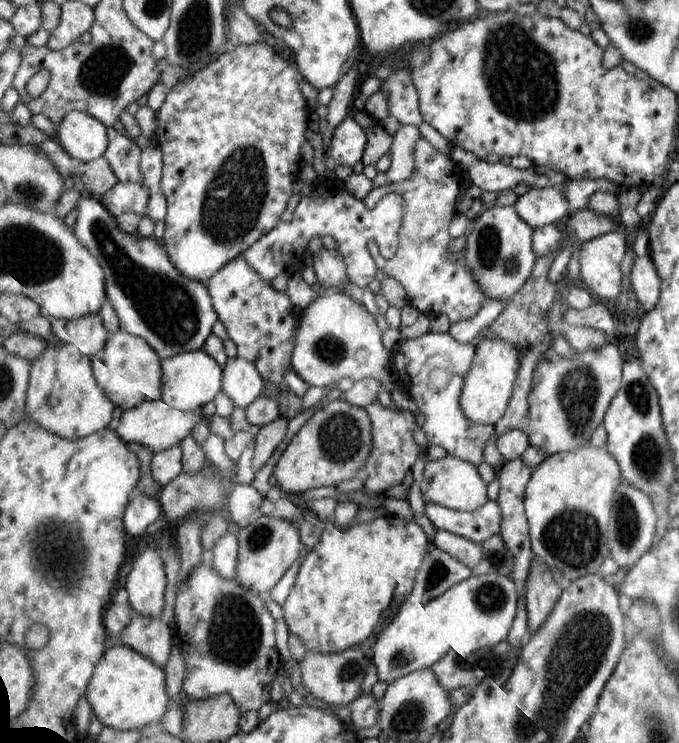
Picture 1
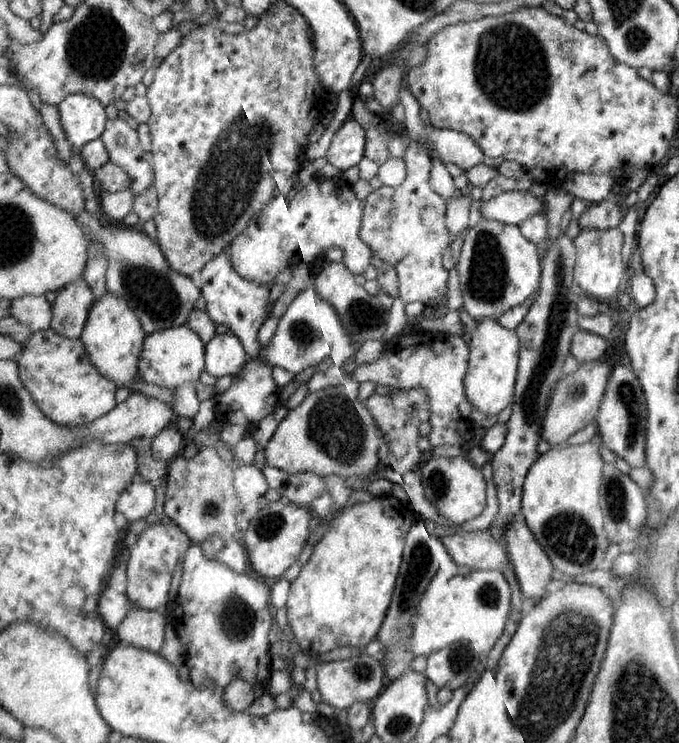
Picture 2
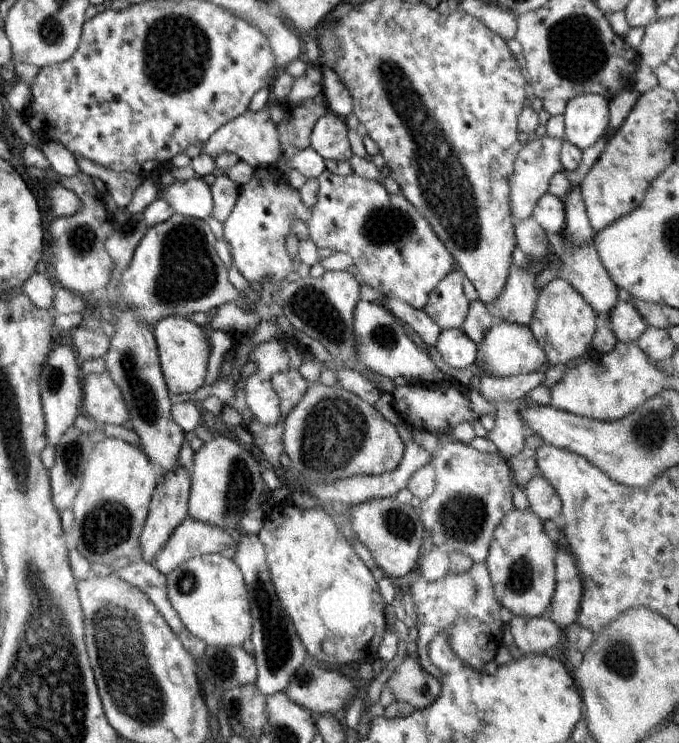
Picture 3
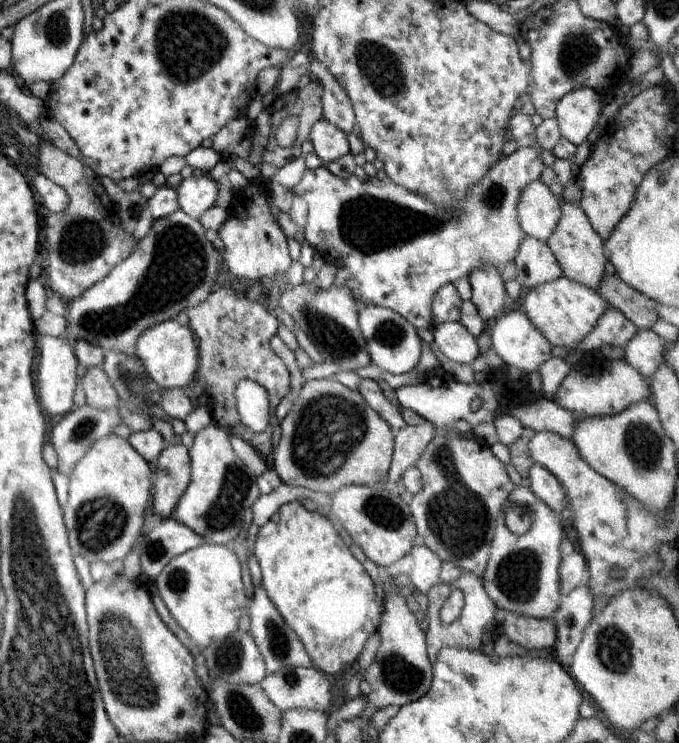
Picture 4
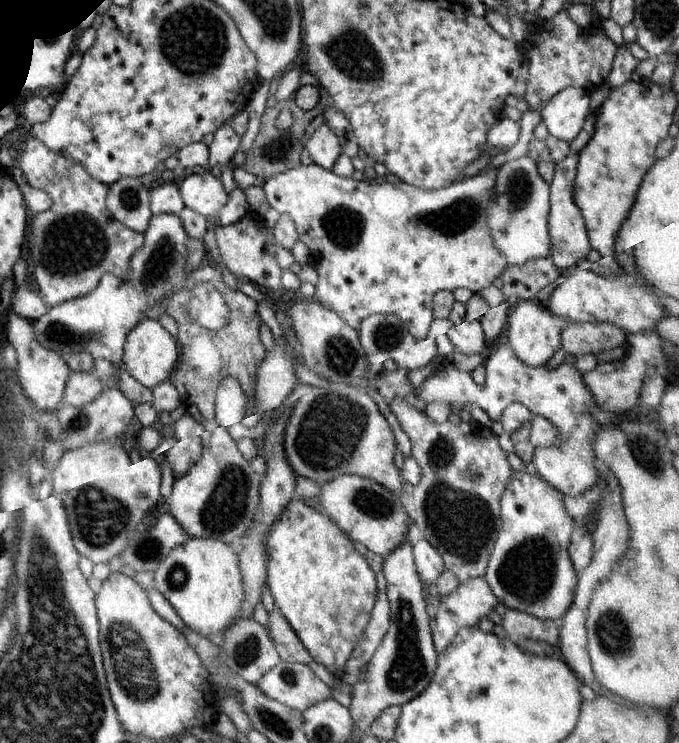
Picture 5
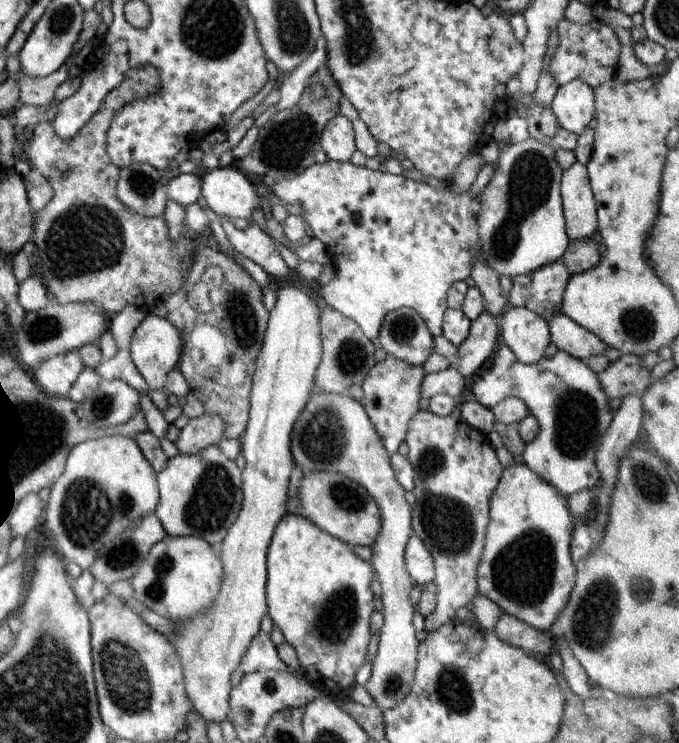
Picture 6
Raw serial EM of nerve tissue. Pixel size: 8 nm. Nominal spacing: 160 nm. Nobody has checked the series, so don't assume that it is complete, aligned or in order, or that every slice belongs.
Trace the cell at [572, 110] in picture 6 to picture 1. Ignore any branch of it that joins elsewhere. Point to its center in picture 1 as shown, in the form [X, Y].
[84, 138]

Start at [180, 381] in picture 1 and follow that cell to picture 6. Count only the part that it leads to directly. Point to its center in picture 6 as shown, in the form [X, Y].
[527, 334]

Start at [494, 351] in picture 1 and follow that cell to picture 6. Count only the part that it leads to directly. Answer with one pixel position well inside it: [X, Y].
[156, 346]

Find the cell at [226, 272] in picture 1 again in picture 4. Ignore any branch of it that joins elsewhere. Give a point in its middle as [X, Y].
[447, 303]

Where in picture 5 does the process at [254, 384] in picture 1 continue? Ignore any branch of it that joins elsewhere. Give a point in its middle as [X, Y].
[464, 331]

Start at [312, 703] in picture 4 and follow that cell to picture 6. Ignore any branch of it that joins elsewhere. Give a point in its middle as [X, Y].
[261, 694]

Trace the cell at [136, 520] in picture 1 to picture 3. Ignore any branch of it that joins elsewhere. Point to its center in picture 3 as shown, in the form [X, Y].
[543, 501]

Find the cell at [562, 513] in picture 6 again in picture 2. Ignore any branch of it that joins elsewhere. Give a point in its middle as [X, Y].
[150, 570]

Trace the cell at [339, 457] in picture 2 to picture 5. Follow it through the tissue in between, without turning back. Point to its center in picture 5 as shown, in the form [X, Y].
[337, 430]

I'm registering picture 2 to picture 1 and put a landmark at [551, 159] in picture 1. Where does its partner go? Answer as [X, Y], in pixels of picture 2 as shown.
[547, 161]

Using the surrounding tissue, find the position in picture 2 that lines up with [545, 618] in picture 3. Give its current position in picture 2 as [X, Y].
[130, 610]

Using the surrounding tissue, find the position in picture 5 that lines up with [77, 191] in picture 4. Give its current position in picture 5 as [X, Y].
[68, 195]

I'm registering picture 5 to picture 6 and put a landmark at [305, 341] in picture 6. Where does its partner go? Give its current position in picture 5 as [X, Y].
[296, 345]

